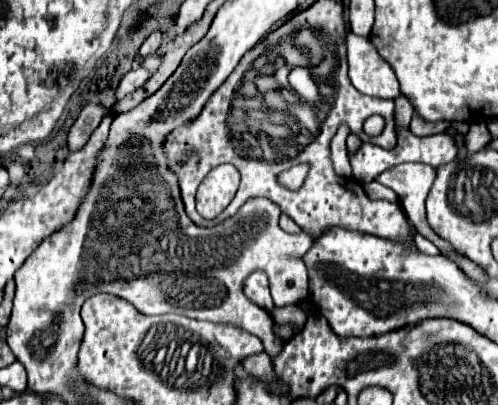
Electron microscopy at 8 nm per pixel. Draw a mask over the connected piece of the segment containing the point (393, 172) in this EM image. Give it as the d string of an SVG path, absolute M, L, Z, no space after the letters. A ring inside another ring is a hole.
M401 163L401 165L395 165L395 167L387 169L387 171L383 171L383 173L377 177L379 183L391 187L391 189L399 195L401 207L405 209L407 217L413 221L413 225L415 225L417 231L421 233L421 235L417 233L415 245L417 245L423 253L427 253L427 255L439 255L439 253L445 253L445 251L453 251L453 247L451 247L449 243L445 243L445 239L439 239L439 235L435 235L435 231L429 227L429 223L427 223L427 219L425 219L425 199L427 199L427 195L429 195L429 189L433 187L435 177L437 177L435 167L425 165L425 163ZM431 241L433 241L439 249L437 249Z

